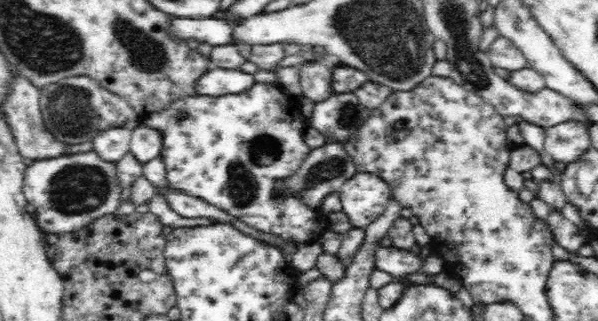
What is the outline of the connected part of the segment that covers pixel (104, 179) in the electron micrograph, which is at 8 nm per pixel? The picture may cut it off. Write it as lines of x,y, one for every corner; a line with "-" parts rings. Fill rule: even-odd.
94,150
26,161
23,192
28,202
35,206
34,216
38,226
51,236
57,236
86,228
113,212
120,204
121,192
114,174
115,164
101,159

